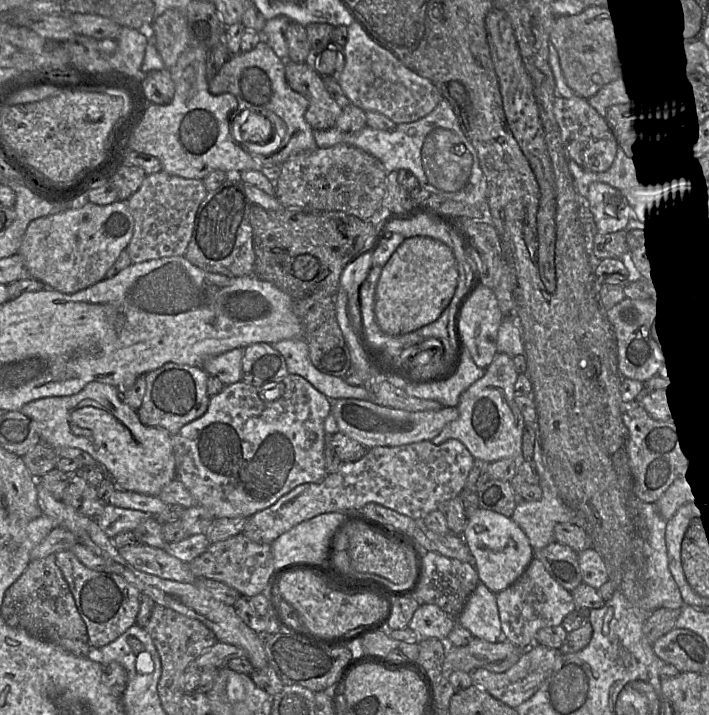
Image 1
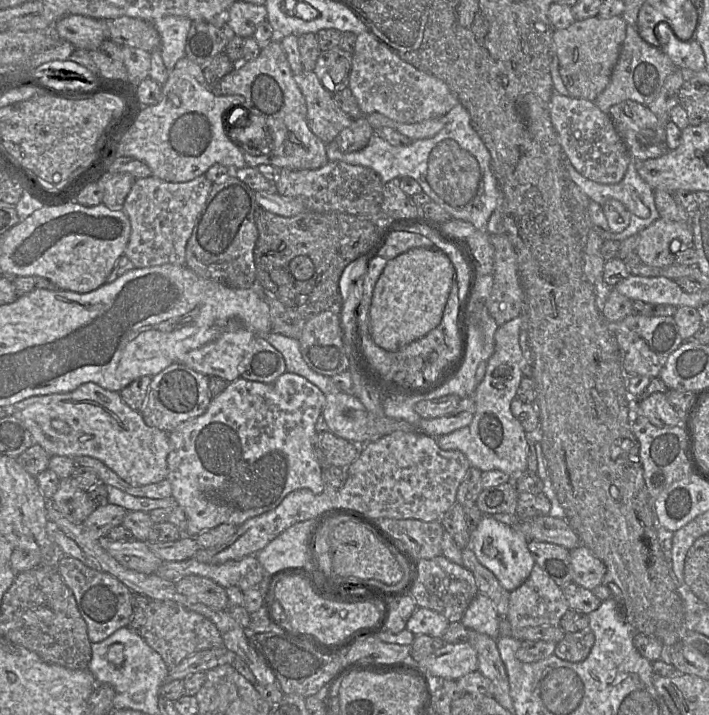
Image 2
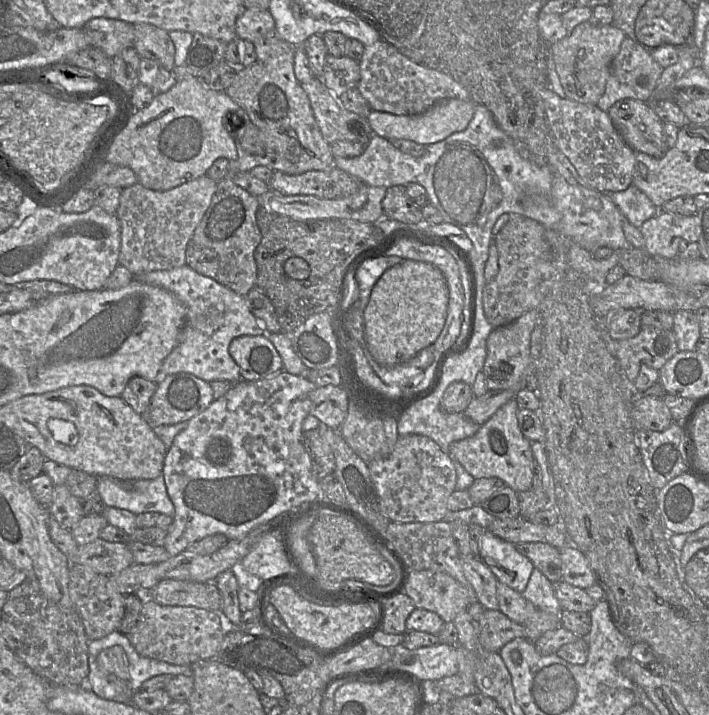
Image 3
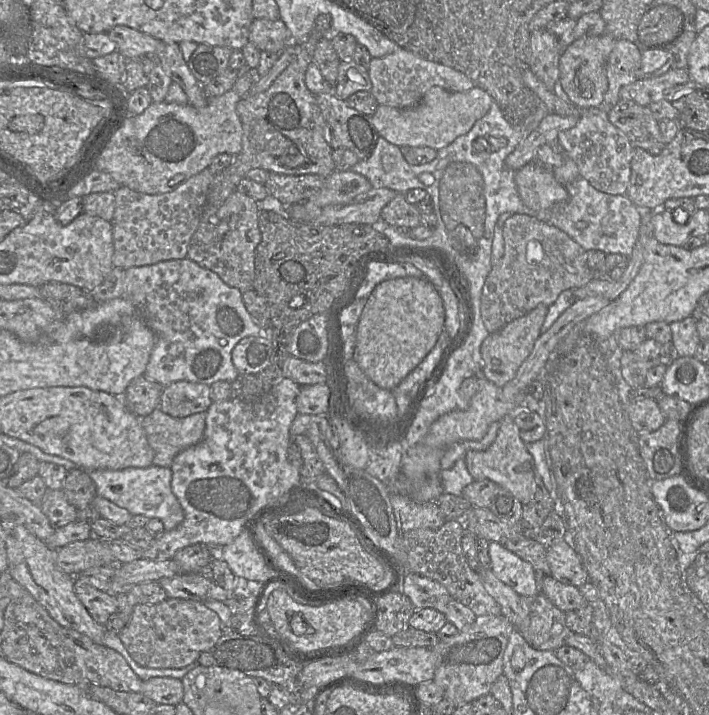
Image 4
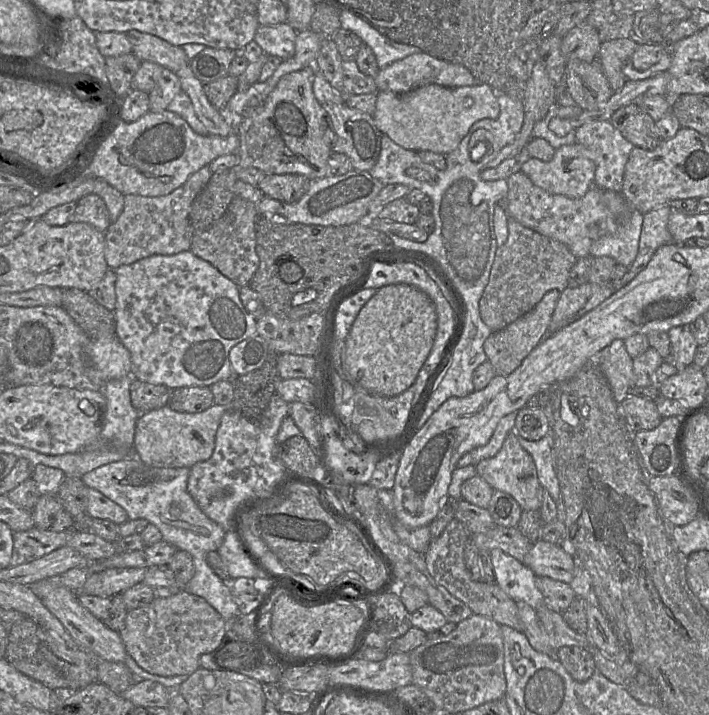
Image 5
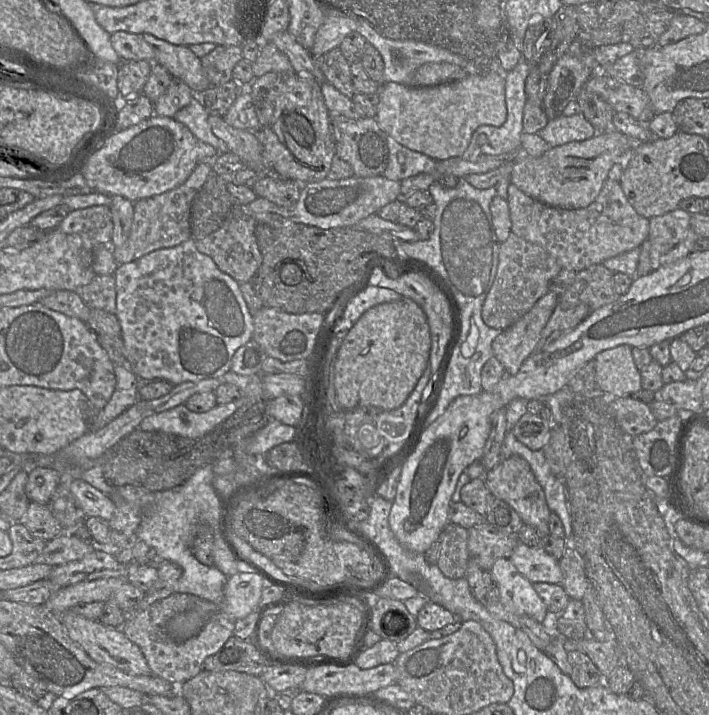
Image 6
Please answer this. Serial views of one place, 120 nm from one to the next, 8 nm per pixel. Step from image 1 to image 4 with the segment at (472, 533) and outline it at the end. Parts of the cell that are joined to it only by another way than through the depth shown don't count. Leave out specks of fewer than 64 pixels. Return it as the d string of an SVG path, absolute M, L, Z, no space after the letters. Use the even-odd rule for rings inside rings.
M491 541L488 544L490 569L503 583L520 596L535 596L538 589L535 572L529 562L506 549L502 544Z

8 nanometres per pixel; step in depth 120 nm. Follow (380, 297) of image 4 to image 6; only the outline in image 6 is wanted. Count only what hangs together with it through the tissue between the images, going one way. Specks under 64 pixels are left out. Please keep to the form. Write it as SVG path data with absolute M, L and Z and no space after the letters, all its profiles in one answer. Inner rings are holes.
M403 297L365 311L348 331L333 362L333 385L341 409L400 407L415 388L429 359L430 328L423 309Z

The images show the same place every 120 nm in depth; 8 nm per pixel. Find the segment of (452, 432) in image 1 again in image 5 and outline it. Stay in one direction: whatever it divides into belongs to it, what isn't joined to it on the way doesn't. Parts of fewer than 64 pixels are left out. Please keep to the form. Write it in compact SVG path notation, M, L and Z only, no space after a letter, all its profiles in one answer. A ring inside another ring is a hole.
M547 292L538 304L527 314L509 324L504 329L493 332L484 342L487 360L493 365L497 375L507 376L517 369L524 358L549 335L549 325L561 292ZM515 431L507 435L500 451L495 456L480 461L475 468L478 476L495 491L502 491L512 496L522 510L540 509L544 489L539 482L533 458L522 448Z

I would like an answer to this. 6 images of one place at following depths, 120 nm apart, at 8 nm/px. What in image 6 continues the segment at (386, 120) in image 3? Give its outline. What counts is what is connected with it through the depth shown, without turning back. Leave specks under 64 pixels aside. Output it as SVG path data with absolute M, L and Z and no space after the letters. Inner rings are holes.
M498 69L470 72L466 77L435 86L380 84L374 116L380 129L399 144L435 161L462 156L474 131L483 124L502 126L507 119L505 73Z

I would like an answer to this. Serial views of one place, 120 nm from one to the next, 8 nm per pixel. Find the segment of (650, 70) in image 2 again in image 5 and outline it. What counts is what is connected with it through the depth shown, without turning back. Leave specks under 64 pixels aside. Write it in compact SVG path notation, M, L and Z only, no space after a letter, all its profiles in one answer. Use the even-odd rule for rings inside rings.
M619 38L601 42L598 62L613 92L622 89L627 81L622 68L637 46L638 44L630 38Z

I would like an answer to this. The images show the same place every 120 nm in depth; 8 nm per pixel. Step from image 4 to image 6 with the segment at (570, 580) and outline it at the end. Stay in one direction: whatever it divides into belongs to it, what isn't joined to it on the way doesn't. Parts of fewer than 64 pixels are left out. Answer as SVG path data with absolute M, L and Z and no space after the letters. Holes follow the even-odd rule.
M519 542L508 559L531 583L546 582L561 585L563 573L558 560L541 547L530 547Z

